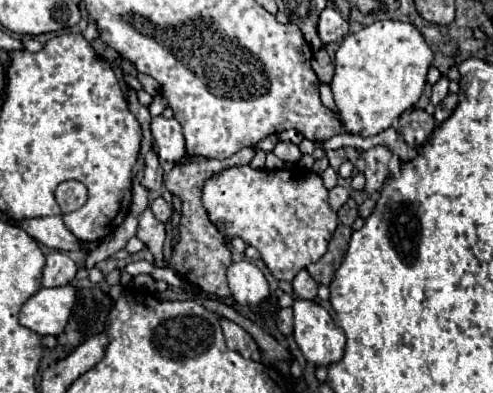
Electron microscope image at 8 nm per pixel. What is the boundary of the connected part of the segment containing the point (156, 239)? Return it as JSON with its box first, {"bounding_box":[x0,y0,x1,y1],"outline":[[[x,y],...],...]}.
{"bounding_box":[137,209,169,267],"outline":[[[147,209],[139,217],[137,237],[145,243],[145,247],[153,253],[157,267],[169,267],[167,259],[163,257],[163,241],[165,241],[165,225],[153,217],[153,213]]]}

